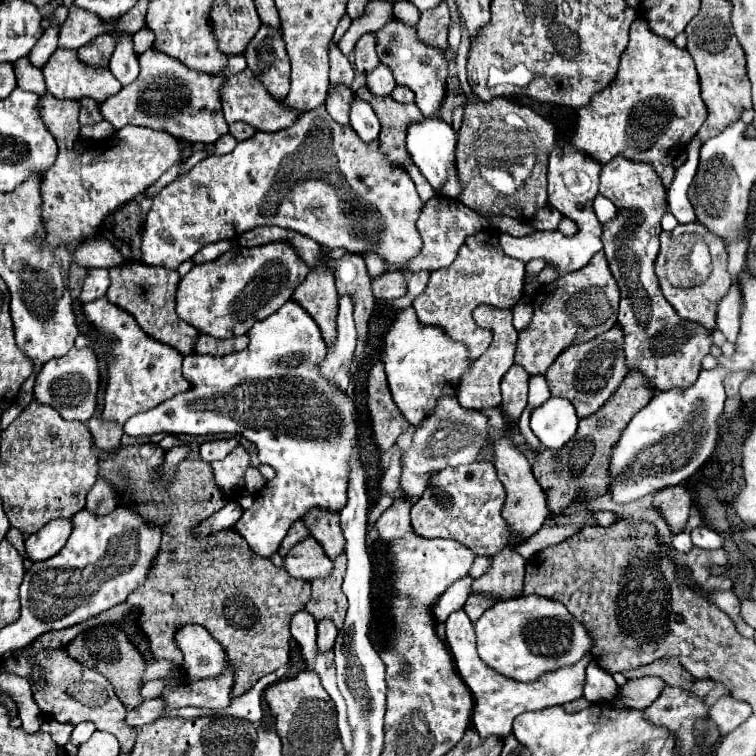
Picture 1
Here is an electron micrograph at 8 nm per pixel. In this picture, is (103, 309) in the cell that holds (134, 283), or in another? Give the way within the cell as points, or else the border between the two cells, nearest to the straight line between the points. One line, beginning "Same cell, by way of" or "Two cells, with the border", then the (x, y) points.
Two cells, with the border (106, 297), (109, 302), (120, 306), (123, 310), (127, 310), (131, 316), (135, 317), (139, 326), (149, 336), (155, 338)

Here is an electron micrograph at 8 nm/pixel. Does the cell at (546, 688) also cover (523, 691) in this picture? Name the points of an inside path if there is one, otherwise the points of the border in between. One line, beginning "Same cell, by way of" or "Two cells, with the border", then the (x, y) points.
Same cell, by way of (542, 691)

